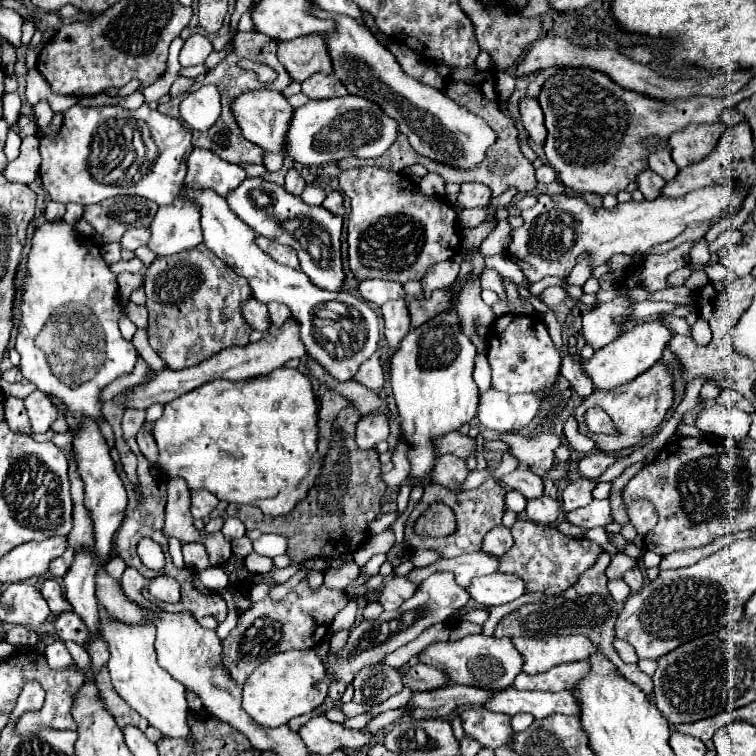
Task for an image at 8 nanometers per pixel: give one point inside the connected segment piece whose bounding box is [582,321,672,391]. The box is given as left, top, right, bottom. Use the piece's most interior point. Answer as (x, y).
(636, 350)

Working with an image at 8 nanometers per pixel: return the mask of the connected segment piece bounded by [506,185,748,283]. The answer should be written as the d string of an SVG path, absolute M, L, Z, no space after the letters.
M714 185L688 193L680 199L654 199L654 201L628 201L618 203L614 209L596 209L588 205L580 195L568 197L564 193L542 193L532 209L522 211L522 227L512 231L512 241L508 245L508 257L516 263L528 283L540 281L544 277L556 275L566 277L580 255L588 255L592 269L604 265L612 255L636 255L646 253L658 243L672 241L678 237L686 225L698 221L718 221L726 211L734 211L744 203L748 187L728 189L726 185Z

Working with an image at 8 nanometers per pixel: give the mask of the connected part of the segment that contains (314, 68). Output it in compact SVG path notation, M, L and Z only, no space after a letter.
M318 33L278 43L278 59L288 69L290 77L300 83L308 79L310 73L332 73L332 63L324 45L324 37Z

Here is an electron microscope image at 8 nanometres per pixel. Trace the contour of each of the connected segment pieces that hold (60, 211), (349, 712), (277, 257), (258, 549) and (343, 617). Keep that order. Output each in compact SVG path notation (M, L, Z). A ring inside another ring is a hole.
M50 201L45 210L45 217L48 221L62 219L65 214L65 205L59 202Z
M353 701L345 703L342 705L341 710L345 713L347 718L353 718L357 715L363 714L371 709L371 705L366 705L366 703L354 703Z
M256 237L256 243L260 249L264 249L274 261L278 261L280 265L288 265L292 269L300 269L300 263L298 263L298 257L296 257L296 251L288 249L288 245L280 245L268 237Z
M262 535L260 539L254 541L254 553L266 555L266 557L284 555L284 537L278 537L278 535Z
M350 597L348 605L336 615L336 619L332 623L332 631L338 631L342 627L350 627L356 621L356 615L358 615L358 601L356 601L356 597Z

